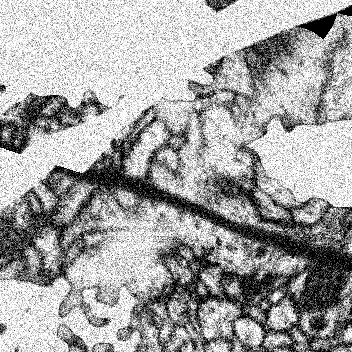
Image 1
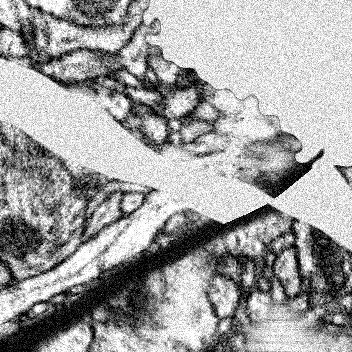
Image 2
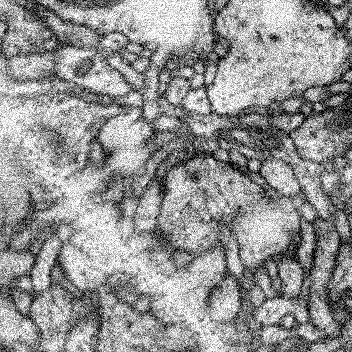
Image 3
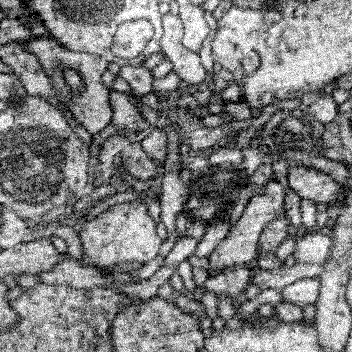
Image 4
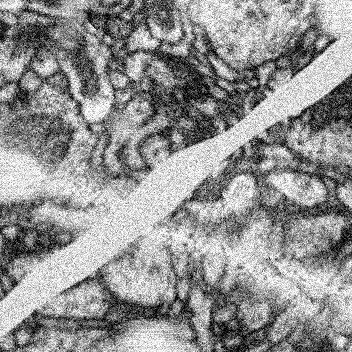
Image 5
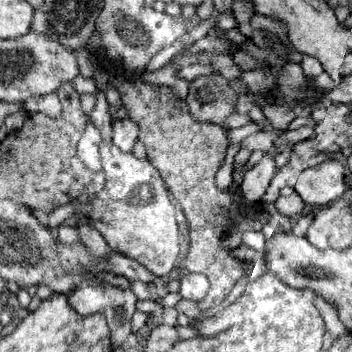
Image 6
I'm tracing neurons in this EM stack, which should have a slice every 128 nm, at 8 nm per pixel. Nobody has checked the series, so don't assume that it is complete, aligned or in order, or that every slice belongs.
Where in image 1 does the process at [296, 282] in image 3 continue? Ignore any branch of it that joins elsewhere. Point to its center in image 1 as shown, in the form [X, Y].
[284, 317]

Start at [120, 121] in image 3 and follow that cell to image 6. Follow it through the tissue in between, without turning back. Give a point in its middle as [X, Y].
[126, 133]

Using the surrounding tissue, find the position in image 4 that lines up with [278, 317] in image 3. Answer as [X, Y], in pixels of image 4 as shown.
[287, 307]

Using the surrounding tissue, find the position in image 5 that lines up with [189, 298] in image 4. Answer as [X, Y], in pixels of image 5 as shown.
[210, 350]

